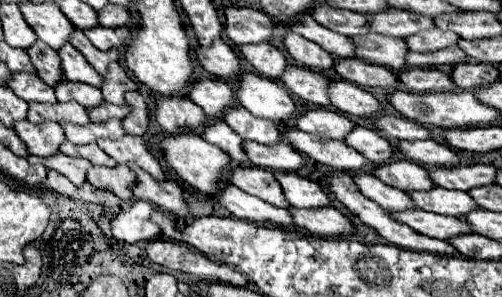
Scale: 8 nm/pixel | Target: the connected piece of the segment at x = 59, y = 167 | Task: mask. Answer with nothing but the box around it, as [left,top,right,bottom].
[30,155,91,187]

